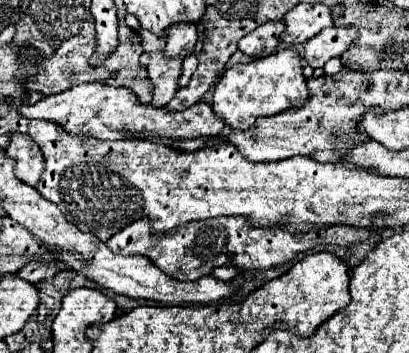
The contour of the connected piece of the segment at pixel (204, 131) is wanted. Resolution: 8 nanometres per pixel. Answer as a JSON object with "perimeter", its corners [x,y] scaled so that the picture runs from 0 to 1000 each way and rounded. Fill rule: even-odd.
{"perimeter":[[[200,235],[147,269],[103,275],[83,297],[44,297],[39,314],[64,337],[103,337],[142,354],[152,371],[171,382],[215,382],[235,394],[298,394],[308,377],[367,377],[421,394],[460,394],[460,388],[513,388],[538,382],[548,371],[548,343],[533,343],[518,303],[499,286],[435,314],[411,320],[406,303],[377,309],[372,297],[333,297],[333,275],[313,252],[284,252],[244,235]]]}

